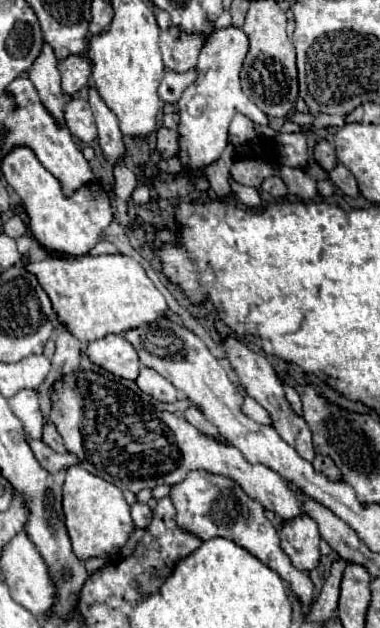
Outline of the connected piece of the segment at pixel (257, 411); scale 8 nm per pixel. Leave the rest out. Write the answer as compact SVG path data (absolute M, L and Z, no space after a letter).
M246 397L242 411L244 411L252 421L256 421L256 423L260 423L260 425L272 425L270 413L268 413L260 403L256 403L252 397Z

